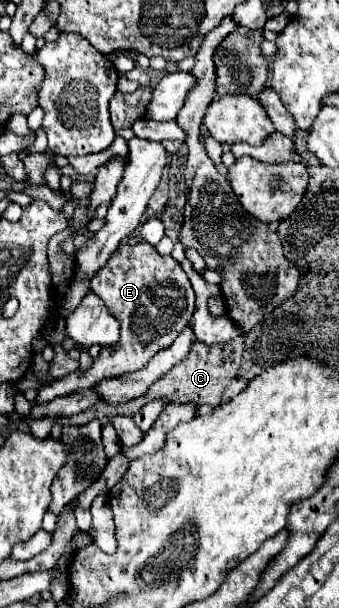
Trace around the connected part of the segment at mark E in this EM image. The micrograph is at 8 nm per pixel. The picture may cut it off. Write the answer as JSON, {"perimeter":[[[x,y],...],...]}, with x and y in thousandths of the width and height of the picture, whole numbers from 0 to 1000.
{"perimeter":[[[407,398],[401,405],[354,405],[319,434],[277,451],[265,461],[265,477],[307,493],[324,516],[354,530],[354,559],[336,569],[307,569],[260,609],[224,609],[142,635],[124,635],[112,641],[112,664],[136,664],[171,651],[230,641],[260,641],[295,625],[413,609],[466,576],[513,563],[543,536],[560,533],[572,516],[578,484],[537,438],[525,431],[490,431],[490,421],[460,418],[454,405],[437,405],[431,398]]]}

